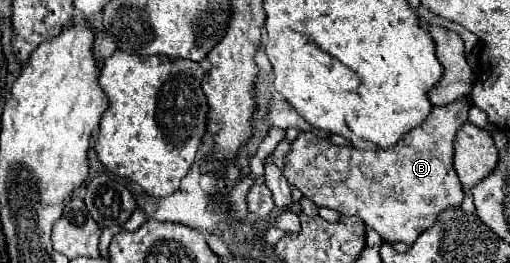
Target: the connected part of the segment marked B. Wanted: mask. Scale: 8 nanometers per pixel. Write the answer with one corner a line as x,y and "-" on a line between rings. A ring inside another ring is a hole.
468,97
447,106
434,106
424,123
404,135
392,149
362,151
338,147
328,139
316,137
312,131
300,131
298,139
290,145
284,175
318,207
360,217
386,243
402,241
414,245
418,235
430,229
442,211
462,205
464,191
452,167
452,153
456,133
466,123
468,109

